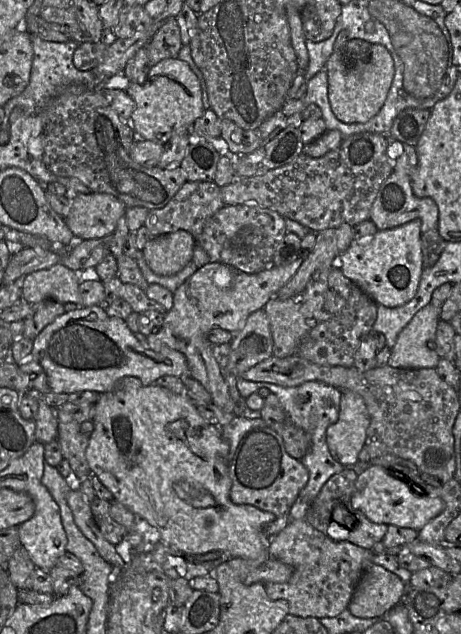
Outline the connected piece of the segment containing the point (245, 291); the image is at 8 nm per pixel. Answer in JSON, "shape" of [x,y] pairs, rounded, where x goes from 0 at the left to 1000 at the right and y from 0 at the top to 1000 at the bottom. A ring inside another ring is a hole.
{"shape":[[[670,364],[653,377],[646,407],[616,420],[588,418],[555,432],[536,432],[477,413],[453,413],[430,423],[375,462],[375,483],[360,492],[347,519],[317,530],[319,547],[332,554],[367,547],[399,558],[410,591],[458,621],[460,636],[492,651],[508,651],[510,634],[499,625],[488,587],[462,557],[464,544],[451,536],[451,525],[464,517],[482,517],[501,525],[516,524],[544,494],[573,487],[577,478],[640,434],[664,410],[683,386],[688,368]]]}

